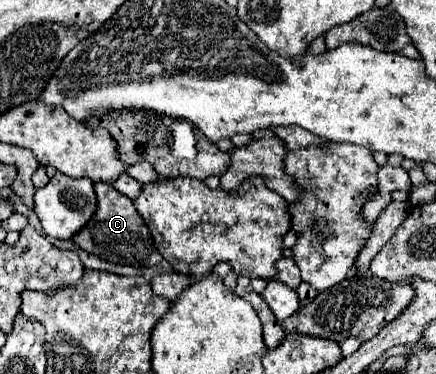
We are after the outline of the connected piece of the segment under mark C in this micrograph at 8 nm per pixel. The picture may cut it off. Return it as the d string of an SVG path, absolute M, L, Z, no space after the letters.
M94 183L96 199L98 199L98 209L90 217L90 221L72 237L72 241L92 253L98 255L104 261L110 263L120 263L120 265L136 265L136 267L152 267L162 261L162 255L154 247L154 239L150 237L150 231L136 211L132 199L124 197L120 191L116 191L108 183Z

